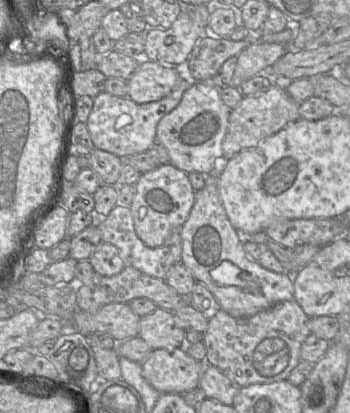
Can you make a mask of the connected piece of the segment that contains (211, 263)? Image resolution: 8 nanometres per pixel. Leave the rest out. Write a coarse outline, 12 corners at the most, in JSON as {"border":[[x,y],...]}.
{"border":[[217,178],[181,227],[181,262],[234,318],[294,299],[251,260]]}

